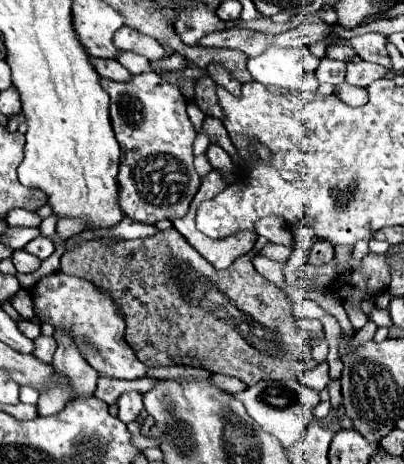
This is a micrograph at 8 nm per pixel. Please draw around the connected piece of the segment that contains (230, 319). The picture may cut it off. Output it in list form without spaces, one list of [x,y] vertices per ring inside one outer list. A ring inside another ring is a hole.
[[[173,227],[159,231],[149,239],[131,241],[105,241],[91,239],[79,243],[79,247],[67,251],[61,257],[61,271],[67,275],[83,277],[91,281],[99,291],[109,293],[121,311],[127,329],[125,341],[137,353],[137,357],[151,365],[191,365],[203,367],[211,373],[227,373],[239,377],[247,385],[255,385],[263,379],[297,379],[301,373],[311,369],[311,361],[301,359],[299,353],[309,351],[309,333],[293,323],[293,301],[291,297],[269,283],[257,273],[251,263],[250,254],[239,257],[229,269],[217,271],[187,243],[187,239]]]

